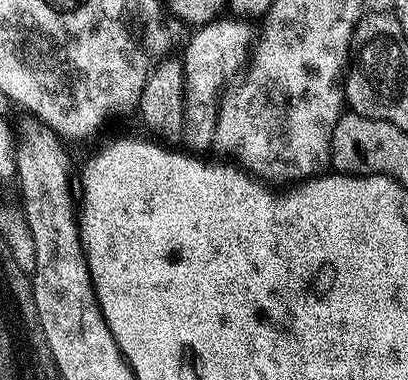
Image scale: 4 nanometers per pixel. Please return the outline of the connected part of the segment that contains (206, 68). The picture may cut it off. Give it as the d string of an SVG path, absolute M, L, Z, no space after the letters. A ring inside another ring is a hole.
M224 17L214 18L213 21L210 21L206 25L201 25L198 28L195 28L191 33L193 33L192 37L189 39L185 49L184 55L181 56L182 62L182 136L180 138L181 146L192 153L201 153L200 151L207 149L213 144L214 137L214 127L215 127L215 119L217 117L217 101L218 101L218 93L212 89L212 87L221 90L223 88L222 83L225 81L226 77L234 74L235 75L243 68L243 65L247 62L250 54L250 44L252 41L252 33L250 37L250 29L247 25L249 25L245 20L237 19L234 17L227 17L228 19L224 19Z

